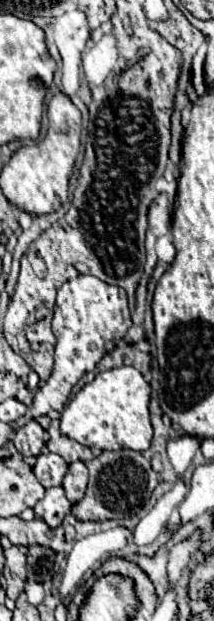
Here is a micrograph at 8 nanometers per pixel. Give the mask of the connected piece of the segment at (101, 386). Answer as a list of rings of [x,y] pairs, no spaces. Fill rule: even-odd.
[[[116,367],[98,373],[92,383],[86,383],[74,399],[64,407],[60,417],[62,435],[96,449],[118,451],[136,449],[144,451],[150,447],[152,425],[148,405],[151,399],[151,386],[134,367]]]

